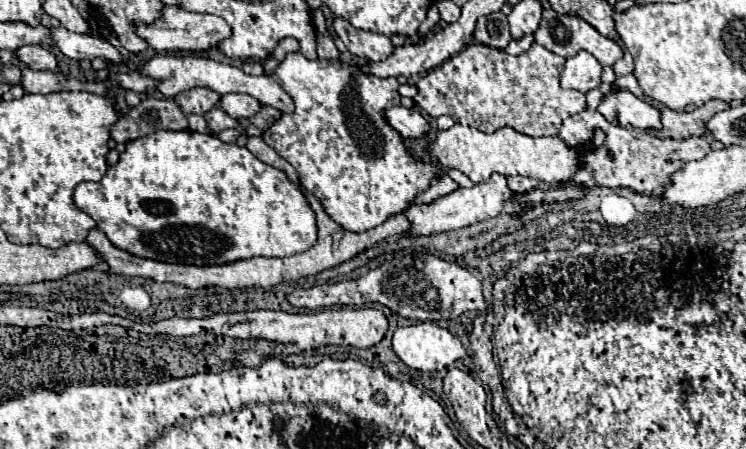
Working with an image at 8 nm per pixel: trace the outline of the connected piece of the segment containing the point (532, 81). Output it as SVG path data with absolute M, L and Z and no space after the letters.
M470 43L458 55L452 55L442 65L428 71L428 75L424 75L416 83L418 93L414 95L414 103L434 119L440 115L450 115L456 123L476 127L482 133L494 133L496 129L512 127L518 133L524 133L530 137L556 135L566 117L576 115L586 109L584 93L560 87L558 75L562 73L562 69L564 69L564 59L560 55L544 49L538 43L532 43L532 47L518 57L508 55L502 49L492 49L492 47L480 45L480 43Z

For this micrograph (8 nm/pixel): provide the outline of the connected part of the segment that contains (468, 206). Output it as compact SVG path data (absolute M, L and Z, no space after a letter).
M494 173L490 177L490 181L478 183L472 189L458 187L454 193L444 195L444 197L436 199L430 205L412 205L410 209L406 209L408 219L412 223L410 231L414 235L434 235L434 233L462 229L462 227L468 227L468 225L492 219L492 217L496 217L504 209L504 203L508 201L508 197L512 197L512 191L508 189L506 177L500 175L500 173Z

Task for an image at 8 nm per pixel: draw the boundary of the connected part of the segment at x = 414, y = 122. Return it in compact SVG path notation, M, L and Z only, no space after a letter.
M396 105L396 107L388 107L384 111L384 117L388 121L388 125L392 129L396 129L402 137L412 137L412 139L418 139L422 137L430 125L428 121L414 109L406 109L402 105Z

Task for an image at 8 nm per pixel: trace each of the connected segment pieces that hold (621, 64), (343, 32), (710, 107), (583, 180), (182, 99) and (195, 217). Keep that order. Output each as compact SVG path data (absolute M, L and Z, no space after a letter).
M625 52L622 59L618 60L612 67L617 77L632 73L634 70L634 60L629 52Z
M336 17L332 21L332 29L336 31L336 35L342 39L342 43L352 55L358 55L360 59L366 59L366 61L382 61L394 49L386 35L372 33L372 31L360 31L342 17Z
M646 97L646 101L662 111L662 125L664 125L662 131L648 131L648 133L652 133L656 137L672 137L672 139L684 139L684 137L692 137L692 135L706 135L704 123L714 113L730 109L730 105L726 101L708 101L692 113L676 113L672 109L652 101L650 97Z
M580 169L580 171L578 171L572 179L568 179L568 181L572 181L574 185L588 185L588 187L596 185L594 179L592 179L592 171L588 171L588 169Z
M194 87L194 89L188 89L184 93L180 93L176 99L174 99L180 109L188 115L188 113L196 113L196 115L206 115L210 109L218 107L220 103L220 95L208 87Z
M154 131L154 133L146 135L146 137L140 137L136 141L126 143L126 151L120 155L118 165L110 167L108 173L102 177L102 181L98 181L98 183L80 183L74 189L74 203L98 223L98 229L102 229L116 247L120 247L120 249L124 249L124 251L128 251L132 255L138 255L138 257L148 257L148 259L166 261L166 263L222 265L222 263L248 259L248 257L256 257L256 255L262 255L262 257L290 257L290 255L296 255L296 253L302 253L302 251L310 249L316 243L314 211L306 203L302 191L288 181L284 171L262 163L246 147L238 147L234 143L228 145L228 143L222 143L216 135L206 135L206 133L196 133L196 131Z

